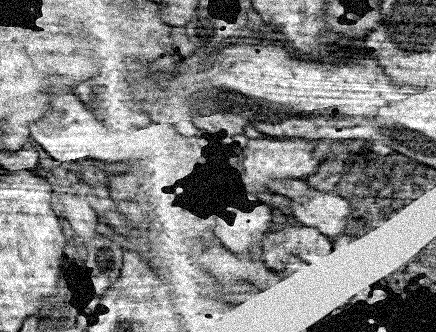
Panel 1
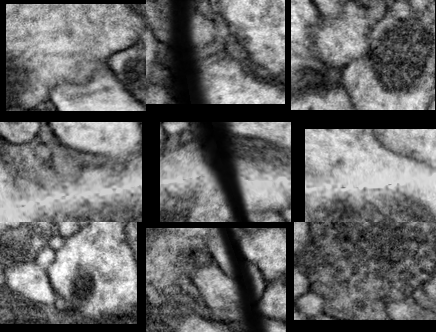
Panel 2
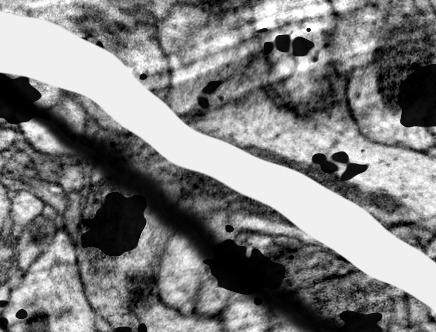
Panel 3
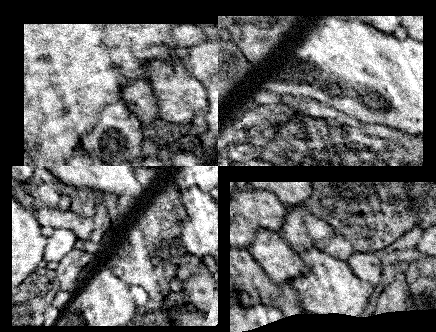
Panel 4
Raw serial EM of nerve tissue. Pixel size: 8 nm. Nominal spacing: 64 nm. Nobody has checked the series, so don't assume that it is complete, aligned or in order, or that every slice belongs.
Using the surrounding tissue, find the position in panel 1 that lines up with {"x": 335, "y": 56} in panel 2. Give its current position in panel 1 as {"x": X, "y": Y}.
{"x": 356, "y": 29}

